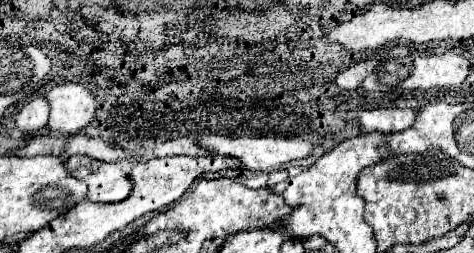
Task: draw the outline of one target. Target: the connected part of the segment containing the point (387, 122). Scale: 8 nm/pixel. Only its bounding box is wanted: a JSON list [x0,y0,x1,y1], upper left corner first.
[359,108,417,134]

